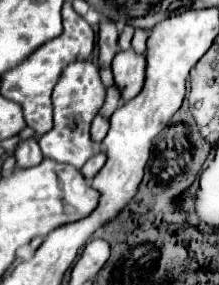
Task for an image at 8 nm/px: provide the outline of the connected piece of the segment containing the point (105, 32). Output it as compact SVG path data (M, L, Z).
M105 22L99 28L99 68L105 68L113 62L115 54L117 54L117 28L113 22Z

